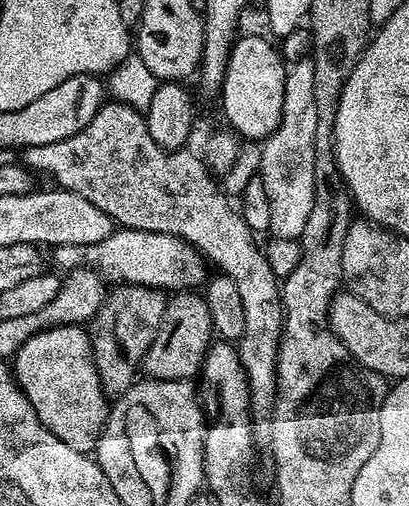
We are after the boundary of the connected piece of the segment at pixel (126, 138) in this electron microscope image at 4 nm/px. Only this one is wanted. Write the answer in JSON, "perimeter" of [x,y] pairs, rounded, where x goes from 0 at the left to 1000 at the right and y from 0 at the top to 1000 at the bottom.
{"perimeter":[[[264,200],[252,206],[244,219],[230,229],[208,253],[196,261],[181,263],[178,269],[164,271],[159,277],[139,279],[122,287],[93,287],[83,292],[59,292],[54,298],[56,328],[66,330],[81,342],[110,338],[122,352],[130,354],[139,372],[169,377],[171,381],[191,381],[191,389],[210,389],[210,397],[220,397],[220,405],[240,405],[240,413],[249,413],[249,421],[259,421],[274,433],[276,443],[291,445],[296,451],[315,449],[318,453],[337,453],[340,457],[364,457],[367,460],[406,460],[408,464],[435,464],[452,472],[457,480],[469,482],[511,522],[531,520],[535,534],[545,542],[562,547],[562,555],[572,555],[582,563],[582,581],[592,585],[592,613],[601,625],[601,658],[582,674],[582,692],[587,696],[587,711],[597,723],[597,735],[606,747],[606,794],[619,814],[645,816],[663,814],[675,800],[675,708],[685,696],[685,662],[694,656],[694,601],[689,597],[689,559],[675,549],[670,532],[660,532],[660,516],[653,502],[626,482],[628,466],[601,445],[601,437],[587,427],[584,415],[538,379],[538,370],[526,362],[521,340],[511,338],[509,324],[499,320],[487,304],[479,306],[469,294],[443,294],[438,298],[401,298],[386,287],[386,279],[377,279],[377,271],[367,271],[362,249],[345,221],[328,217],[318,208],[306,204],[286,204]]]}

